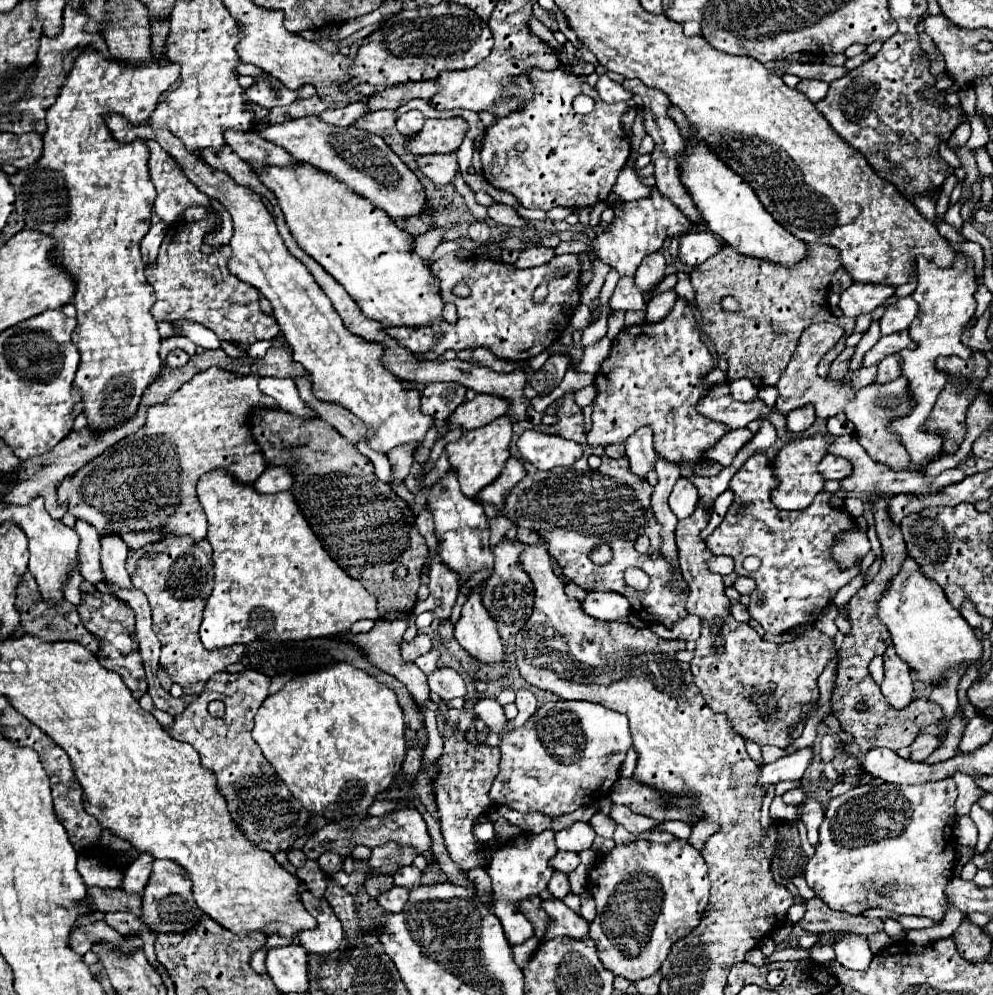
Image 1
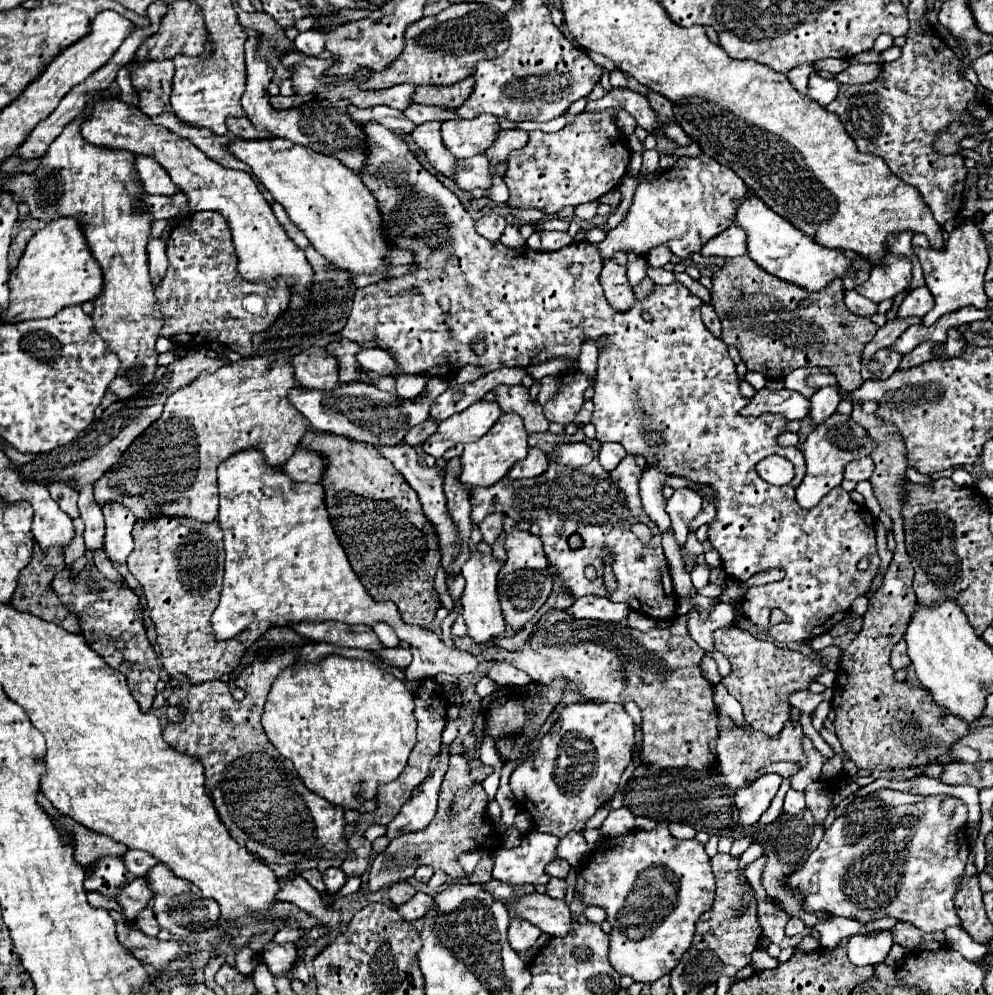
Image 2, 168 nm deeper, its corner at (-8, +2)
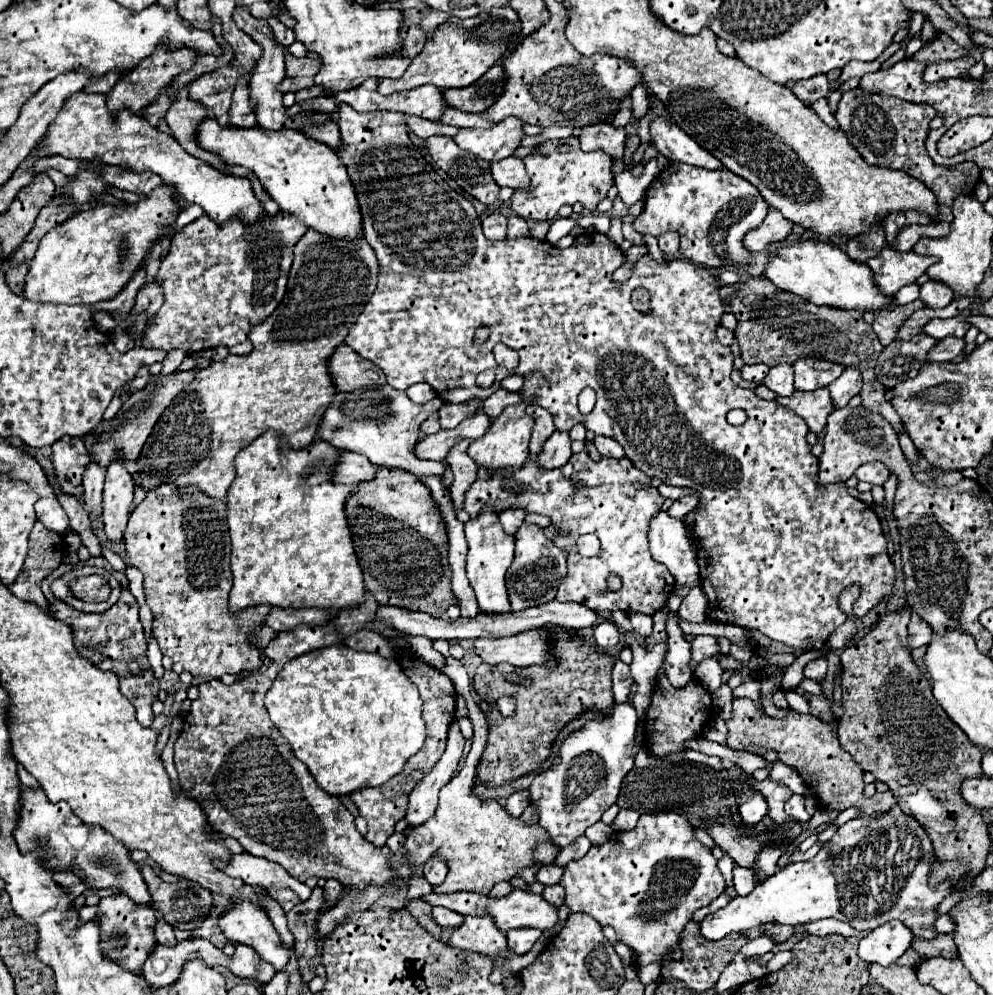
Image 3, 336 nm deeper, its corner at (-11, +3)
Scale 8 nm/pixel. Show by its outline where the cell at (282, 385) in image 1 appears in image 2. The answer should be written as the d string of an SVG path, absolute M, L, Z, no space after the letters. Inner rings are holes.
M432 377L428 381L428 397L422 403L412 403L406 399L398 399L392 393L384 393L374 385L354 383L354 385L338 385L330 391L320 389L290 389L290 403L310 421L314 431L328 431L344 437L354 437L354 441L372 443L372 445L396 445L404 441L404 435L418 423L424 423L430 417L430 401L444 393L448 383L442 377Z

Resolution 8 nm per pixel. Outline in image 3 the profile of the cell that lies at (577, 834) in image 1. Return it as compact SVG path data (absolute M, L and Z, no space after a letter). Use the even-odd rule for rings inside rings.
M581 836L581 838L577 838L573 844L569 844L569 846L565 846L565 848L559 850L559 854L557 854L557 858L555 858L555 864L557 864L557 866L565 866L565 864L571 862L571 860L579 860L579 858L583 858L583 856L589 852L589 848L591 848L589 838Z

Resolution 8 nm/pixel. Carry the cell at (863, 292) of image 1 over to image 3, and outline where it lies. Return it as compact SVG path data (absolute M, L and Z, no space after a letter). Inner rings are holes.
M883 248L875 258L867 260L867 266L875 274L875 282L883 294L893 296L899 288L913 284L921 274L935 264L931 256L921 256L915 252L897 252L893 248Z

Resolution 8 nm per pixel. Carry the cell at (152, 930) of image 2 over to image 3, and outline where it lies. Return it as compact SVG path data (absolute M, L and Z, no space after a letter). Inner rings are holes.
M159 920L159 922L157 922L155 936L157 936L157 942L159 942L159 944L165 944L165 946L175 946L175 944L177 944L177 938L175 938L175 934L173 934L173 926L167 924L165 920Z

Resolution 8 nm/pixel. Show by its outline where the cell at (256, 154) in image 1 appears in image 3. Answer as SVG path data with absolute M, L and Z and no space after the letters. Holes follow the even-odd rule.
M245 74L233 92L233 104L231 104L231 112L229 112L229 122L237 128L253 128L257 126L255 122L255 112L249 104L249 80L251 74Z

